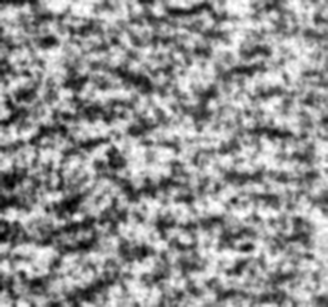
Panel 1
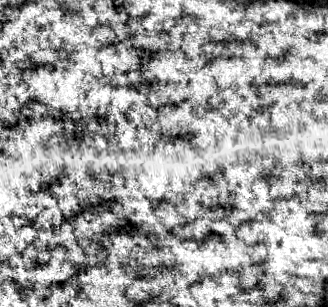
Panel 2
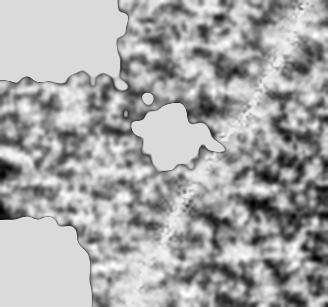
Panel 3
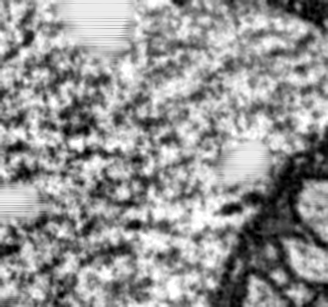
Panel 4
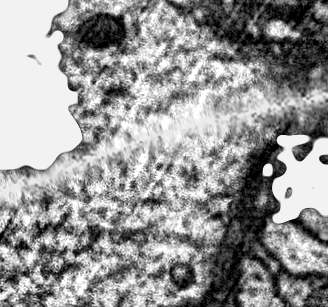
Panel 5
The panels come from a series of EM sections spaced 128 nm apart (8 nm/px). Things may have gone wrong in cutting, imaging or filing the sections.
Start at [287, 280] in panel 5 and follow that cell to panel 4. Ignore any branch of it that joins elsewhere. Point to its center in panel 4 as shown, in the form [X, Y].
[298, 293]

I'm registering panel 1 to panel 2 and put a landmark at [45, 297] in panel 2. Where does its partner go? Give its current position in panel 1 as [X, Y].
[39, 298]

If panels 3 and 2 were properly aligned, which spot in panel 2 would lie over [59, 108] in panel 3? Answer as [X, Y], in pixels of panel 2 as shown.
[267, 117]

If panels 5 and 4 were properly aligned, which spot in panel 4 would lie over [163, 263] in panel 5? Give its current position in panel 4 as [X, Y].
[156, 265]

